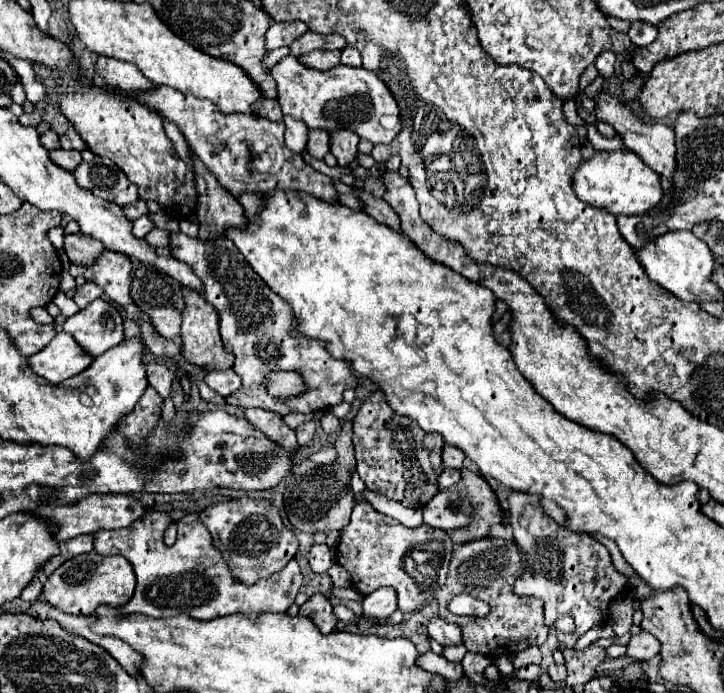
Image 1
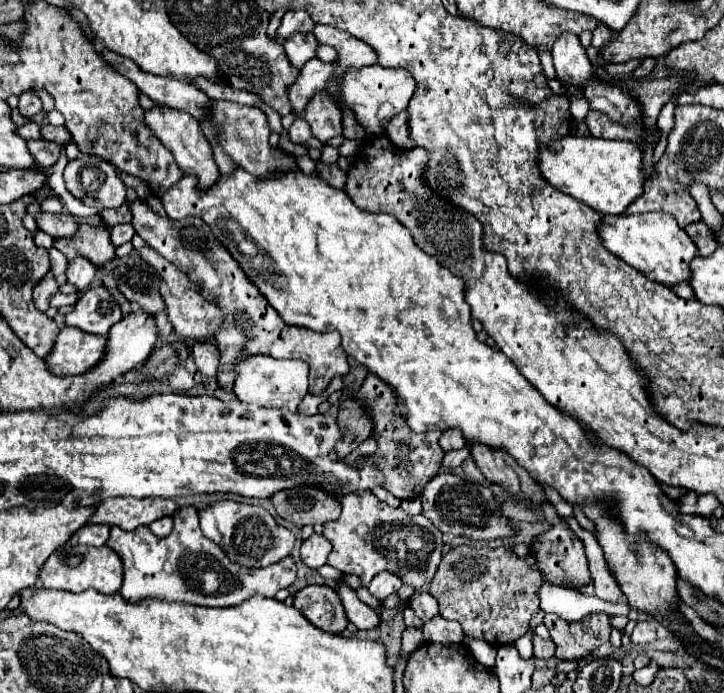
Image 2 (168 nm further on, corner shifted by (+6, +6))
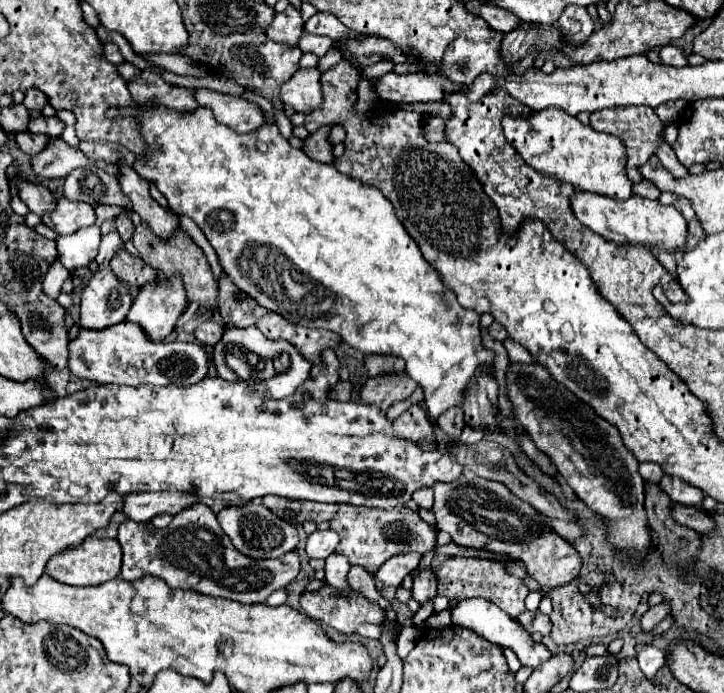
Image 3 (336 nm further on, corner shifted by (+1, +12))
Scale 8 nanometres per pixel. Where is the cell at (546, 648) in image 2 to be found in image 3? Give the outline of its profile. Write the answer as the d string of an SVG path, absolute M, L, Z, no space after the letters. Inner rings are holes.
M527 612L529 616L519 616L517 620L529 630L529 632L539 632L543 636L549 636L551 634L551 622L549 622L549 616L547 614L541 614L541 612Z

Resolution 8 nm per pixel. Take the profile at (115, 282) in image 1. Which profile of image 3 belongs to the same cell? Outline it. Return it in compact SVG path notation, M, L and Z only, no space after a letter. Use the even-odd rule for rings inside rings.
M55 198L55 208L47 214L47 220L51 220L51 226L57 234L73 232L83 226L95 224L95 210L89 204L73 202L63 198Z

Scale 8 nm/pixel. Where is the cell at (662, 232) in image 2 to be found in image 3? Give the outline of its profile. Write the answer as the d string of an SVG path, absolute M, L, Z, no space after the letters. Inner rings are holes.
M575 190L575 196L571 196L571 208L581 224L585 224L593 232L601 234L603 238L615 244L631 242L631 244L647 244L649 248L681 252L685 238L687 238L687 222L683 214L677 208L663 206L657 200L649 200L641 196L631 196L627 200L615 200L615 198L595 194L595 192Z

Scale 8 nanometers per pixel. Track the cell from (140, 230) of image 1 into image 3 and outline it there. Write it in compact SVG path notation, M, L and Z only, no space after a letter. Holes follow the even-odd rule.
M109 232L101 238L101 246L99 246L99 254L95 258L95 262L99 264L97 274L89 280L89 284L83 288L81 292L81 326L89 328L89 330L103 330L109 328L113 324L119 324L127 318L127 312L131 308L131 296L129 290L123 286L123 282L111 272L109 268L109 256L115 254L115 248L123 248L123 240L119 236L119 232Z

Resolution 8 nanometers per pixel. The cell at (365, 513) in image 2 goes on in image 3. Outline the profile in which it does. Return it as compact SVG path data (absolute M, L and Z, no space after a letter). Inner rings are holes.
M341 504L331 520L331 530L335 530L341 536L337 552L345 554L351 566L363 566L371 574L375 574L379 566L395 554L401 552L427 554L437 546L435 528L423 522L417 512L413 510L407 512L407 508L373 510L373 508L355 508L349 504Z

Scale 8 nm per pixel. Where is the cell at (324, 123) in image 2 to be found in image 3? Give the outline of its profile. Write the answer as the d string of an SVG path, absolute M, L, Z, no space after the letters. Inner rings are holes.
M307 68L299 70L291 76L289 82L285 82L279 90L281 102L293 106L297 112L311 112L319 108L321 104L321 92L319 92L319 70Z

